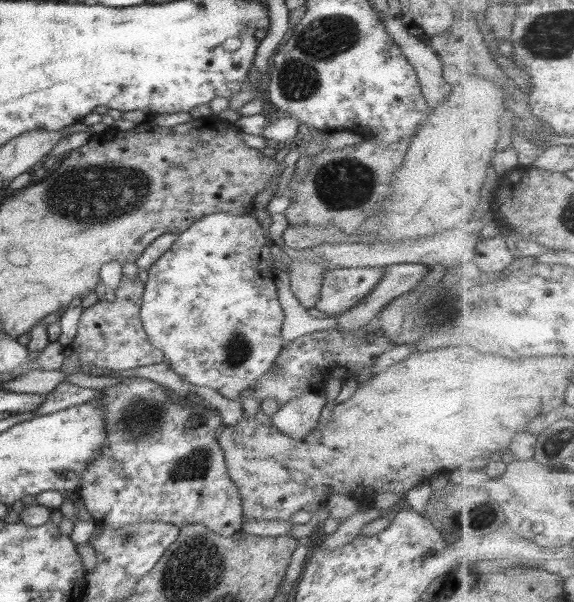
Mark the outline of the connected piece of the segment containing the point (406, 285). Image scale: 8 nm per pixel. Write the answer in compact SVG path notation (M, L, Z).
M419 263L385 266L378 285L358 305L337 314L334 329L349 332L375 319L388 302L413 289L429 269L430 266Z

